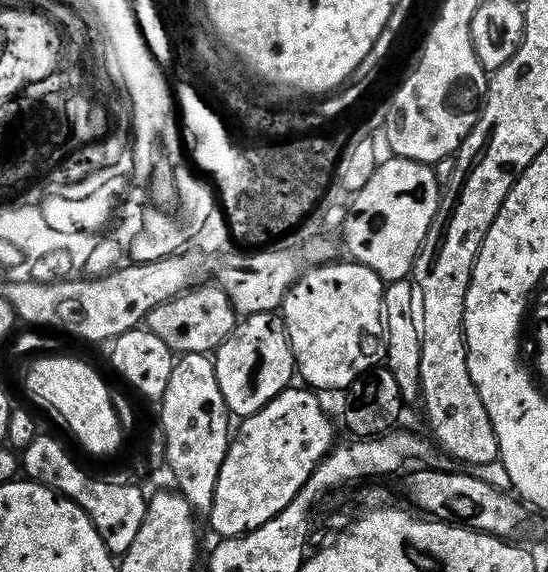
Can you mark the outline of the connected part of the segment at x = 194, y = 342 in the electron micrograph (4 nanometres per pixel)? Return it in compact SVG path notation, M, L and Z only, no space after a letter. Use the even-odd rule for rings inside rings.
M201 285L185 291L183 295L166 301L153 309L146 320L147 330L154 333L154 337L162 337L166 345L177 356L181 355L206 355L211 356L225 341L232 336L238 322L238 312L230 301L230 297L223 289L215 285Z

